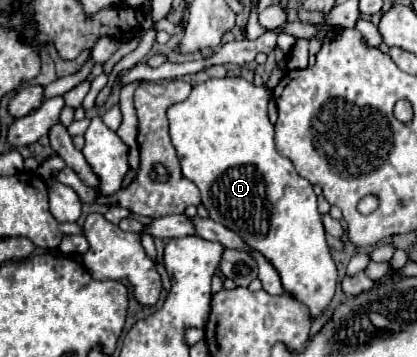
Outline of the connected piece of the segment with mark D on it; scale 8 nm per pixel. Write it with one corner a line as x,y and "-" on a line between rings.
224,77
224,79
208,79
204,83
198,83
194,85
190,97
182,103
176,103
168,109
168,121
170,121
170,137
172,137
172,145
178,153
178,159
180,159
180,165
182,165
182,175
186,179
190,179
192,183
196,183
196,187
200,189
202,193
202,205
208,209
208,215
210,219
216,219
216,223
224,223
224,227
236,231
246,243
252,243
252,247
256,247
274,267
276,271
280,273
280,279
284,283
284,289
298,301
302,301
310,311
312,311
312,317
320,315
328,303
332,301
334,297
334,291
336,291
336,283
338,283
338,271
336,271
336,265
332,261
332,255
330,255
330,249
326,245
326,231
322,227
322,219
320,219
320,213
318,213
318,207
316,207
316,193
312,191
312,183
306,181
304,177
300,177
292,165
290,159
284,159
278,151
276,151
276,145
274,145
274,125
270,123
268,119
268,101
270,101
270,95
266,91
266,85
262,87
256,87
254,83
248,83
246,79
242,77

